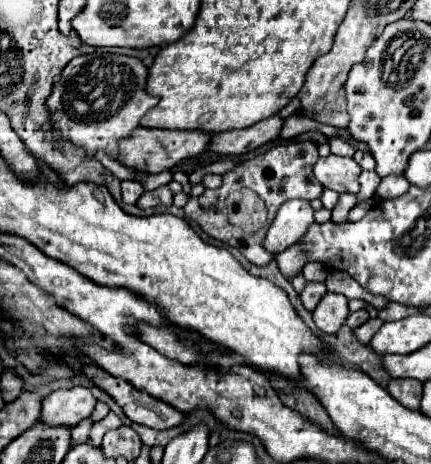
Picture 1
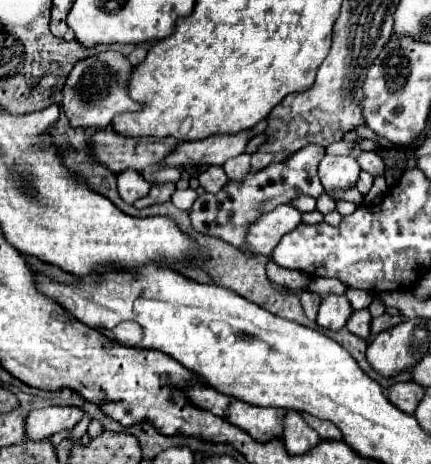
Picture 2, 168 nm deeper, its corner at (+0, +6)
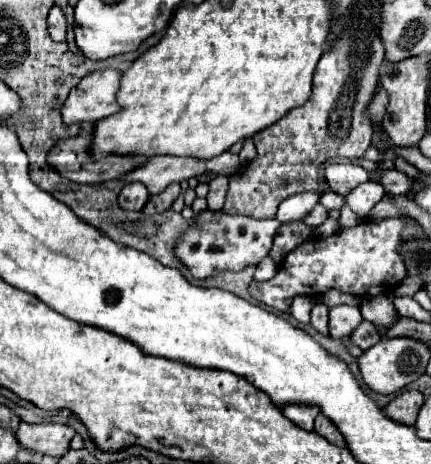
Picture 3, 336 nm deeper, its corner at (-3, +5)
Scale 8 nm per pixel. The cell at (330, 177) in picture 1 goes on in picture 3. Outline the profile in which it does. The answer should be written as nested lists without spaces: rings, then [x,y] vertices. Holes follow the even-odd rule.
[[[328,163],[326,165],[326,183],[338,195],[346,195],[360,183],[368,181],[368,177],[370,173],[358,163]]]

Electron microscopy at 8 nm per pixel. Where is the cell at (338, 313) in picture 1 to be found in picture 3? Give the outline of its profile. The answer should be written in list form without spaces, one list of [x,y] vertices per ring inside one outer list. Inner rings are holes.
[[[336,305],[330,309],[330,321],[328,329],[332,337],[348,337],[354,327],[358,327],[362,321],[362,313],[358,307],[352,305]]]

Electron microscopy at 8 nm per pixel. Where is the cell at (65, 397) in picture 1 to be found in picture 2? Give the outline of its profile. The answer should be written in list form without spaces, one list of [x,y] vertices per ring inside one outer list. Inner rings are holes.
[[[47,406],[29,412],[25,418],[25,434],[29,440],[45,440],[61,430],[71,430],[83,418],[81,408]]]

